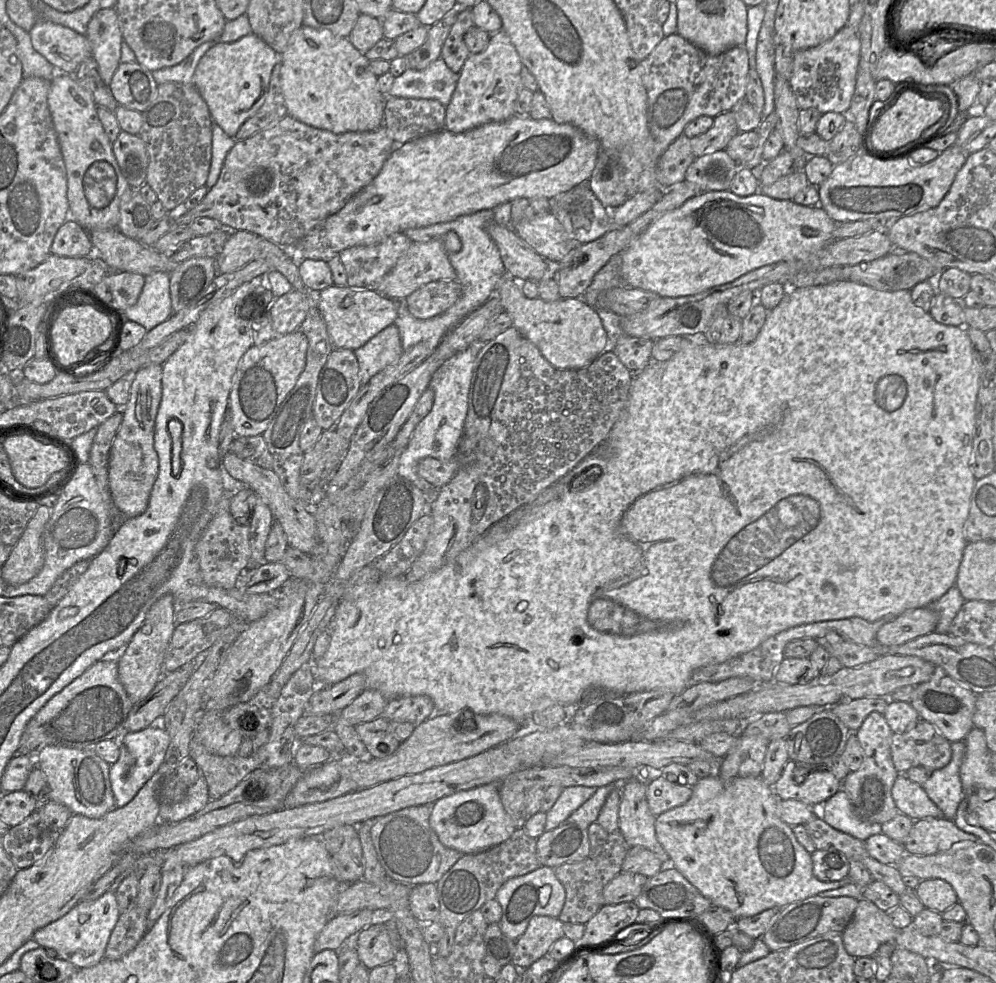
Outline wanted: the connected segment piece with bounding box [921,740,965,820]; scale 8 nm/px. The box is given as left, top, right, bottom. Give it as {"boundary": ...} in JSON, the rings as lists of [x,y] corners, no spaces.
{"boundary":[[[964,740],[952,742],[951,751],[949,763],[934,770],[921,786],[930,800],[942,811],[943,818],[953,820],[962,799],[959,769],[965,753]]]}

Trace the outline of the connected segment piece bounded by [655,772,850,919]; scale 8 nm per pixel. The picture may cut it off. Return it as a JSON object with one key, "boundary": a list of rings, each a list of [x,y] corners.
{"boundary":[[[715,772],[698,780],[693,787],[691,798],[684,805],[675,807],[656,817],[656,837],[669,856],[669,865],[676,868],[704,897],[711,901],[712,905],[730,911],[736,919],[754,916],[771,908],[784,908],[793,902],[819,895],[825,890],[837,889],[850,882],[849,878],[835,882],[822,882],[814,876],[811,854],[797,841],[792,827],[779,818],[777,814],[778,801],[773,787],[766,784],[761,776],[736,778],[731,782],[724,783]]]}

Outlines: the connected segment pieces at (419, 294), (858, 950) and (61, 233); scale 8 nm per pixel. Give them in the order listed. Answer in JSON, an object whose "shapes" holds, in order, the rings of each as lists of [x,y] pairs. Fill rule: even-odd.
{"shapes":[[[[456,280],[425,284],[404,299],[409,313],[418,320],[427,320],[448,310],[460,297],[461,285]]],[[[862,898],[852,919],[842,932],[845,950],[854,958],[873,957],[878,948],[887,942],[894,942],[898,930],[888,916],[873,902]]],[[[70,216],[60,226],[50,252],[63,257],[85,257],[94,254],[89,233]]]]}

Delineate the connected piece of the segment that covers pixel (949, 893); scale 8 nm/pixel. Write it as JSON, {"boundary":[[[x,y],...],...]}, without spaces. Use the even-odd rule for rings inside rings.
{"boundary":[[[943,879],[920,880],[914,891],[925,908],[940,914],[958,902],[954,889]]]}

